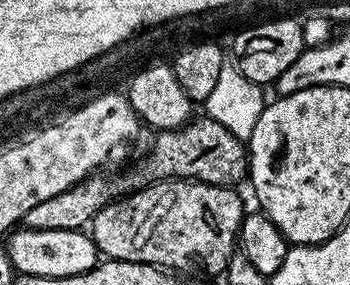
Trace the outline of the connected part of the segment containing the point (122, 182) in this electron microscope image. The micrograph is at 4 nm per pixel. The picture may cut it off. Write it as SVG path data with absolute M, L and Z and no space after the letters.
M206 115L196 116L194 119L182 125L180 129L165 129L154 134L155 142L151 145L151 150L143 157L140 165L135 165L132 169L127 169L124 173L119 171L96 171L90 177L86 177L81 183L77 183L69 191L61 195L53 195L53 199L45 199L45 203L37 203L24 215L22 224L29 229L40 229L41 231L69 231L70 229L82 230L90 223L97 211L102 209L120 197L126 197L129 193L134 193L136 189L143 189L147 185L153 185L156 181L166 181L168 179L194 179L204 181L207 185L225 185L228 187L238 186L238 181L246 182L249 177L249 149L244 142L237 139L237 135L229 135L221 123L214 121L212 117Z

